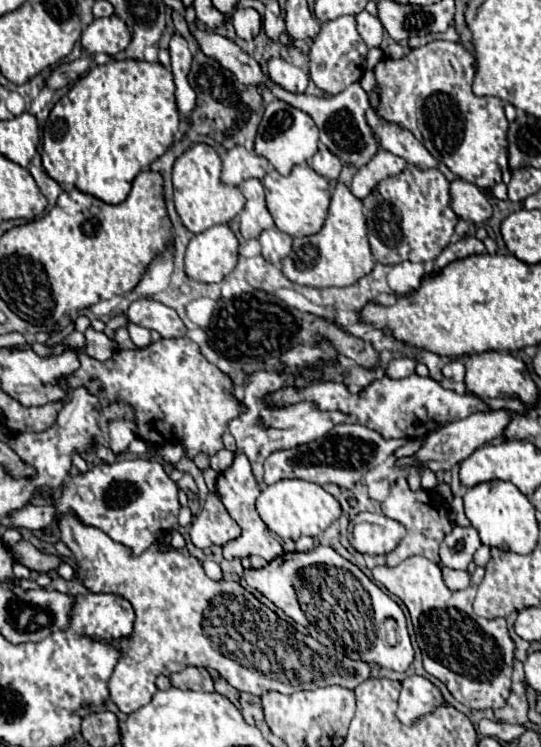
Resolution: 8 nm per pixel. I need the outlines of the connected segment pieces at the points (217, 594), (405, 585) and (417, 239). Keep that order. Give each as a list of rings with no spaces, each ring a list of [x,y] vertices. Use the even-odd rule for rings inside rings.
[[[63,513],[57,525],[61,541],[75,555],[79,581],[93,593],[121,595],[135,609],[135,631],[127,641],[117,643],[123,657],[109,679],[111,701],[121,713],[133,713],[151,701],[157,675],[173,675],[187,665],[213,669],[235,689],[253,695],[327,685],[355,689],[369,679],[367,663],[353,661],[299,633],[239,583],[209,579],[199,561],[181,551],[159,549],[155,543],[147,553],[131,557],[131,549],[111,541],[101,529],[83,525],[75,513]],[[323,657],[329,657],[329,663]]]
[[[409,557],[393,569],[387,565],[373,569],[375,581],[379,581],[389,593],[397,595],[409,609],[425,671],[443,681],[459,703],[471,709],[499,709],[511,693],[515,643],[509,637],[505,619],[489,621],[473,613],[471,603],[483,573],[485,571],[477,567],[467,589],[449,591],[443,583],[439,565],[427,557]]]
[[[407,165],[407,169],[395,177],[389,177],[377,185],[377,189],[363,201],[365,207],[365,219],[367,219],[367,231],[369,231],[369,243],[375,261],[383,265],[397,265],[401,261],[413,261],[413,263],[425,263],[435,257],[451,243],[453,229],[459,221],[459,217],[451,209],[451,195],[449,195],[449,181],[439,169],[417,169],[413,165]]]

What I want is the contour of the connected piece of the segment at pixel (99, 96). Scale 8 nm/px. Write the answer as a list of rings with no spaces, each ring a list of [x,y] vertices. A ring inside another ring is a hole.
[[[113,59],[105,65],[93,65],[51,109],[43,127],[43,167],[57,183],[75,185],[79,191],[115,205],[127,199],[135,175],[147,169],[173,145],[177,131],[179,109],[175,103],[173,73],[161,63]]]

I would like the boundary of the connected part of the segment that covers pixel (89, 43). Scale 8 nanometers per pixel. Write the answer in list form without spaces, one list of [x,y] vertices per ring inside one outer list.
[[[117,15],[95,19],[81,35],[81,45],[89,53],[117,55],[131,43],[131,31]]]

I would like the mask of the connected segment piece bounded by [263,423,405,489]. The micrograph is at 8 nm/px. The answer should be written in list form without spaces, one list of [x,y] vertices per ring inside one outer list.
[[[339,423],[329,435],[315,439],[313,443],[299,445],[287,451],[275,451],[264,461],[264,481],[273,485],[281,479],[305,479],[317,485],[335,483],[339,487],[351,489],[367,471],[381,465],[389,455],[393,455],[405,439],[383,439],[377,431],[367,429],[359,423]]]

